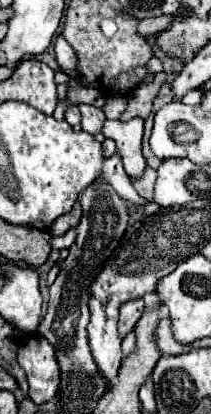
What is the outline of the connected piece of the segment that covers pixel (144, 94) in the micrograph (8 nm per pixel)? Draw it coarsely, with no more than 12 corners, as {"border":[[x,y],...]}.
{"border":[[156,73],[148,87],[138,87],[128,95],[128,107],[120,121],[132,117],[146,119],[152,101],[166,79]]}

